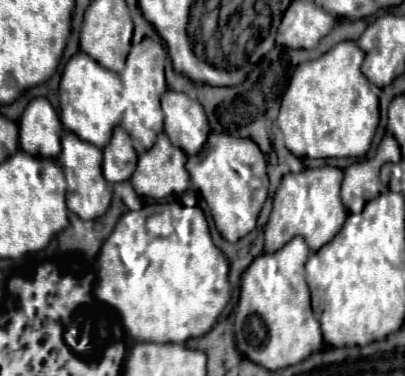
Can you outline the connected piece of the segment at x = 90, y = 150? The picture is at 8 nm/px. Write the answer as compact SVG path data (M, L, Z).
M71 132L63 136L61 148L63 150L57 156L57 162L63 168L65 178L67 178L67 188L69 188L67 208L73 210L83 220L93 220L93 218L103 216L111 204L111 190L109 190L107 180L101 176L101 148L73 136Z

